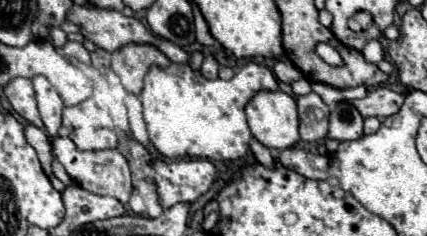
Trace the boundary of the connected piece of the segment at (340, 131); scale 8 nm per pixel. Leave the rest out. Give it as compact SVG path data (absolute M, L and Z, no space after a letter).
M338 102L330 110L330 130L328 138L336 140L358 140L362 136L362 114L350 102Z

